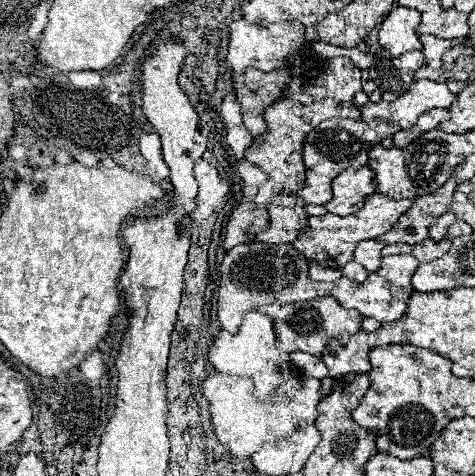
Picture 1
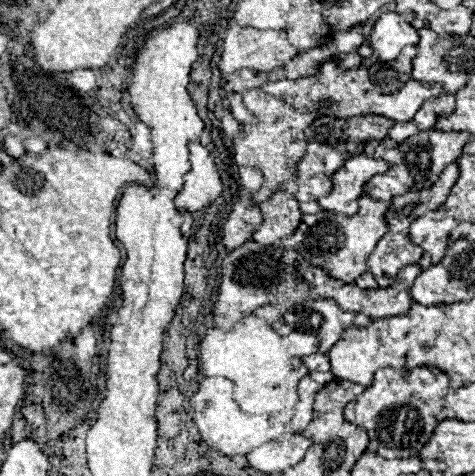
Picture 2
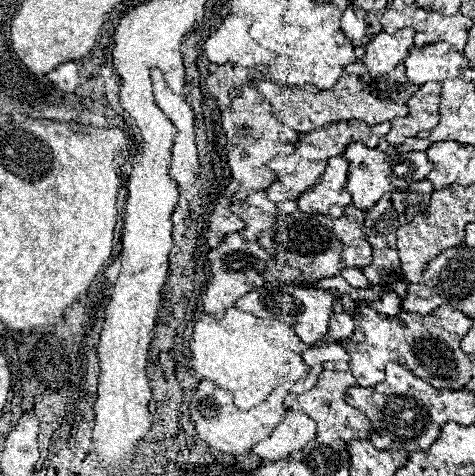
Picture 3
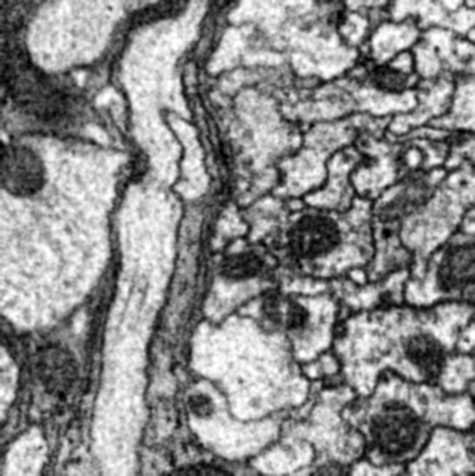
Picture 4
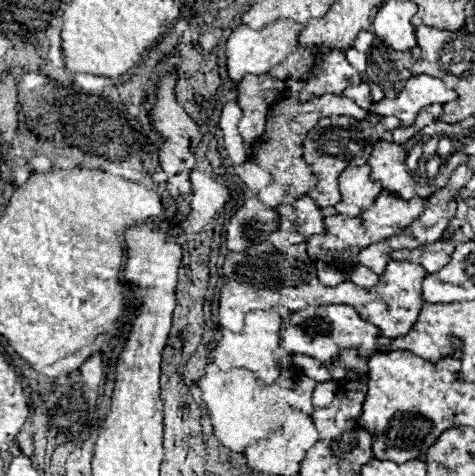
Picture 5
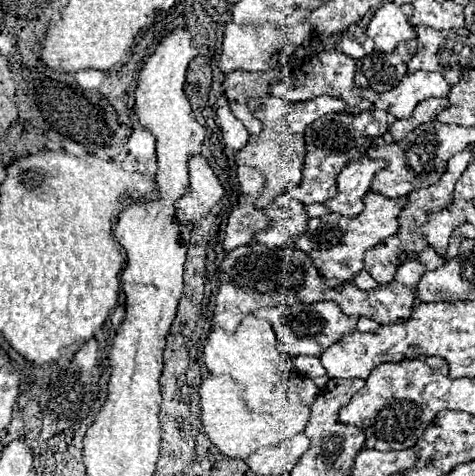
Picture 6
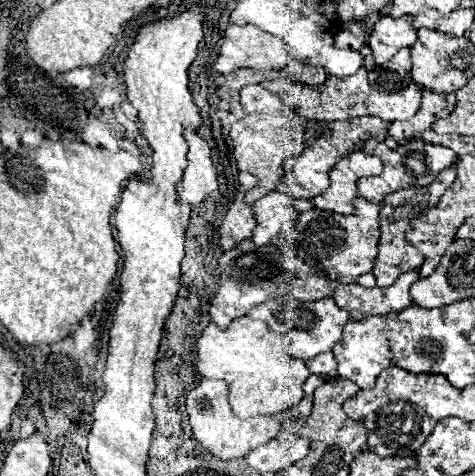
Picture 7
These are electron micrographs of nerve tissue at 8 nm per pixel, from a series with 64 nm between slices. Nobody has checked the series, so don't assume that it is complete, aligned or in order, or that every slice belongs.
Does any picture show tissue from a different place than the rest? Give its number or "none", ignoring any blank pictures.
none

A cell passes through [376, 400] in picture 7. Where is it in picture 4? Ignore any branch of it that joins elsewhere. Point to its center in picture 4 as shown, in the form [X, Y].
[397, 423]

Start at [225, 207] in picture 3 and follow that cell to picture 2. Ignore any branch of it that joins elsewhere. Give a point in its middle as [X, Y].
[247, 217]

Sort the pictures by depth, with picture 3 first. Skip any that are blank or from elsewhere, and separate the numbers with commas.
3, 4, 7, 2, 6, 1, 5

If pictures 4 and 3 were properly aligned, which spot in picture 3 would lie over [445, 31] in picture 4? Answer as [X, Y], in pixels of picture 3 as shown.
[440, 43]

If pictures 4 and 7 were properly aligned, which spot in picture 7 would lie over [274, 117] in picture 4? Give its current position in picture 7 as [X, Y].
[277, 116]

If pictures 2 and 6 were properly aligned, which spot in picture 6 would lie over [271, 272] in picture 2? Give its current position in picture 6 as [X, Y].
[267, 273]

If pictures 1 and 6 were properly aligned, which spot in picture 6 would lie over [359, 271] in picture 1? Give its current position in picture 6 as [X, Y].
[368, 278]

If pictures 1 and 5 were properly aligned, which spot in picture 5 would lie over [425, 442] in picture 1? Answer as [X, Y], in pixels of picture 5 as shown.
[420, 447]

